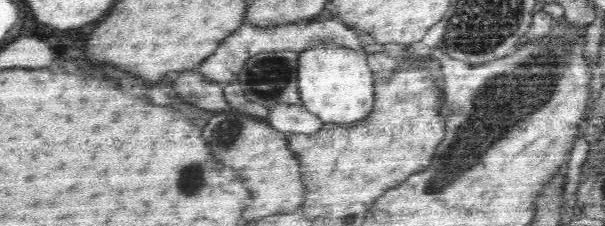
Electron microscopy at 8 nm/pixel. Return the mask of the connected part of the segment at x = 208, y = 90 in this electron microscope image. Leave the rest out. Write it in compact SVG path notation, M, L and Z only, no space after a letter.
M190 70L188 73L178 73L178 79L174 79L176 93L178 97L194 103L200 109L216 111L233 111L233 107L226 101L222 86L214 81L204 79L198 71Z

